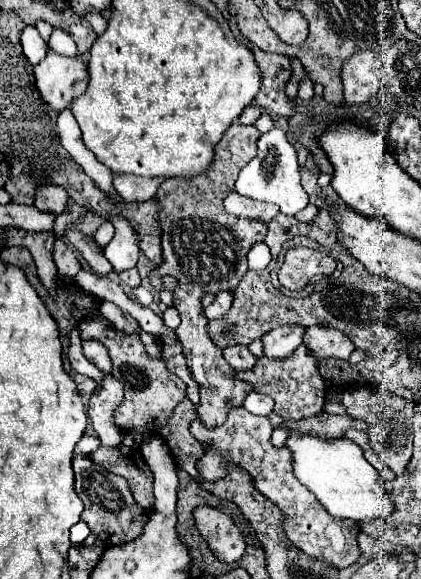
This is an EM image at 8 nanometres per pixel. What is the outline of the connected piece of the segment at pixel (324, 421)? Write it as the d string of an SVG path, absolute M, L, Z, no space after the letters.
M321 412L315 418L305 418L305 420L299 420L299 422L283 422L277 414L269 414L269 420L271 420L273 426L285 426L287 430L309 432L309 434L317 434L317 436L323 436L323 438L339 438L351 426L367 432L367 424L363 420L351 418L349 414L339 416L339 414Z

